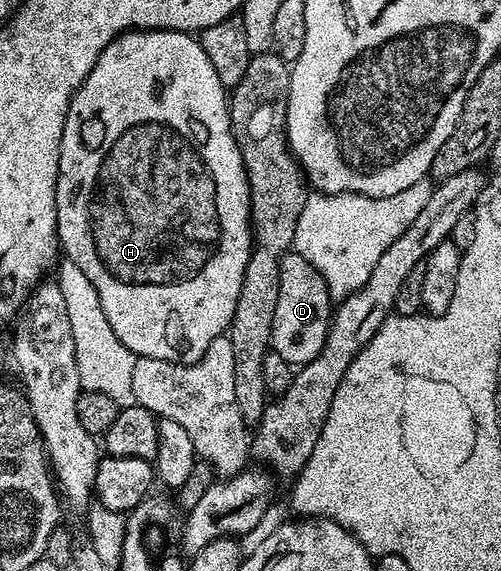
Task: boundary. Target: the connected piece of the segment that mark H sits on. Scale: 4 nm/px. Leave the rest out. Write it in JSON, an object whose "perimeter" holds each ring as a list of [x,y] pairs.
{"perimeter":[[[128,30],[112,39],[108,48],[100,52],[92,72],[88,72],[84,84],[80,84],[72,96],[68,116],[64,120],[64,136],[60,140],[58,161],[56,212],[61,251],[91,281],[112,331],[134,355],[187,366],[200,361],[208,352],[212,340],[223,337],[229,331],[252,249],[250,185],[230,123],[227,87],[220,84],[216,68],[212,68],[201,41],[194,34],[185,34],[179,30]]]}

